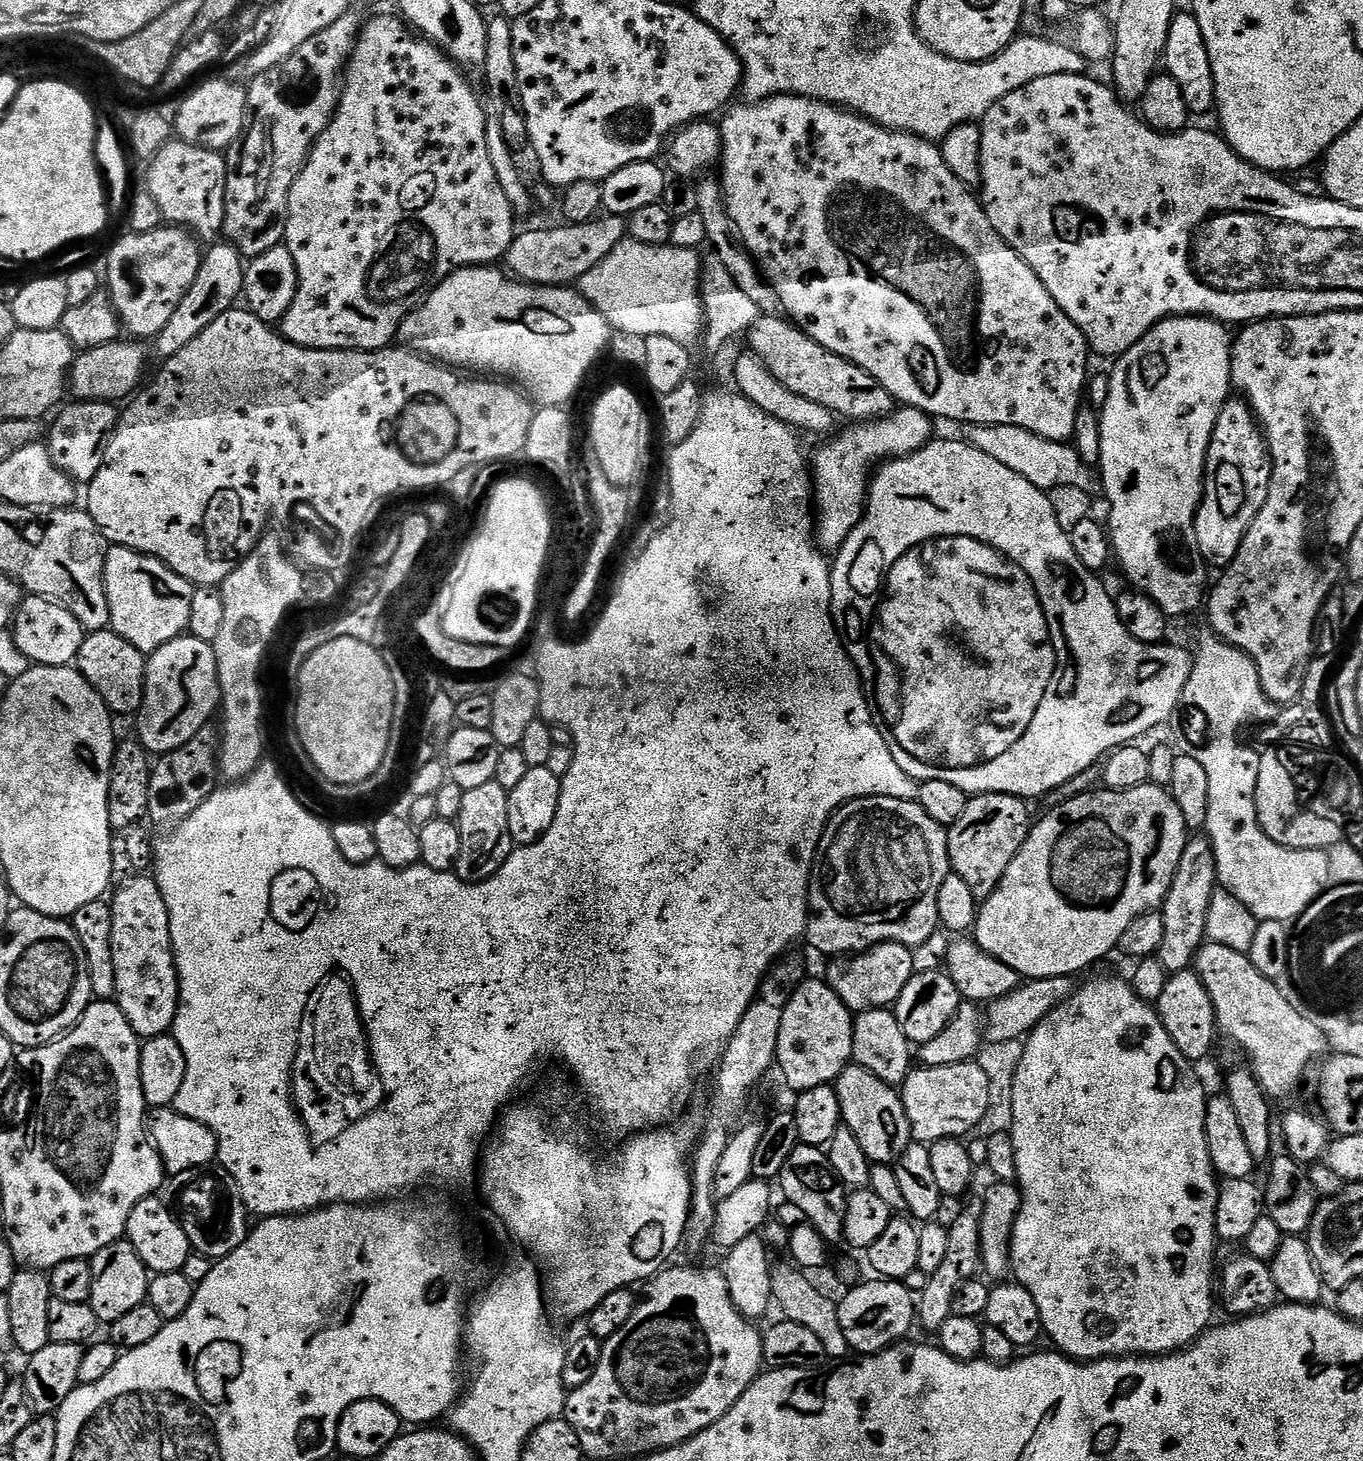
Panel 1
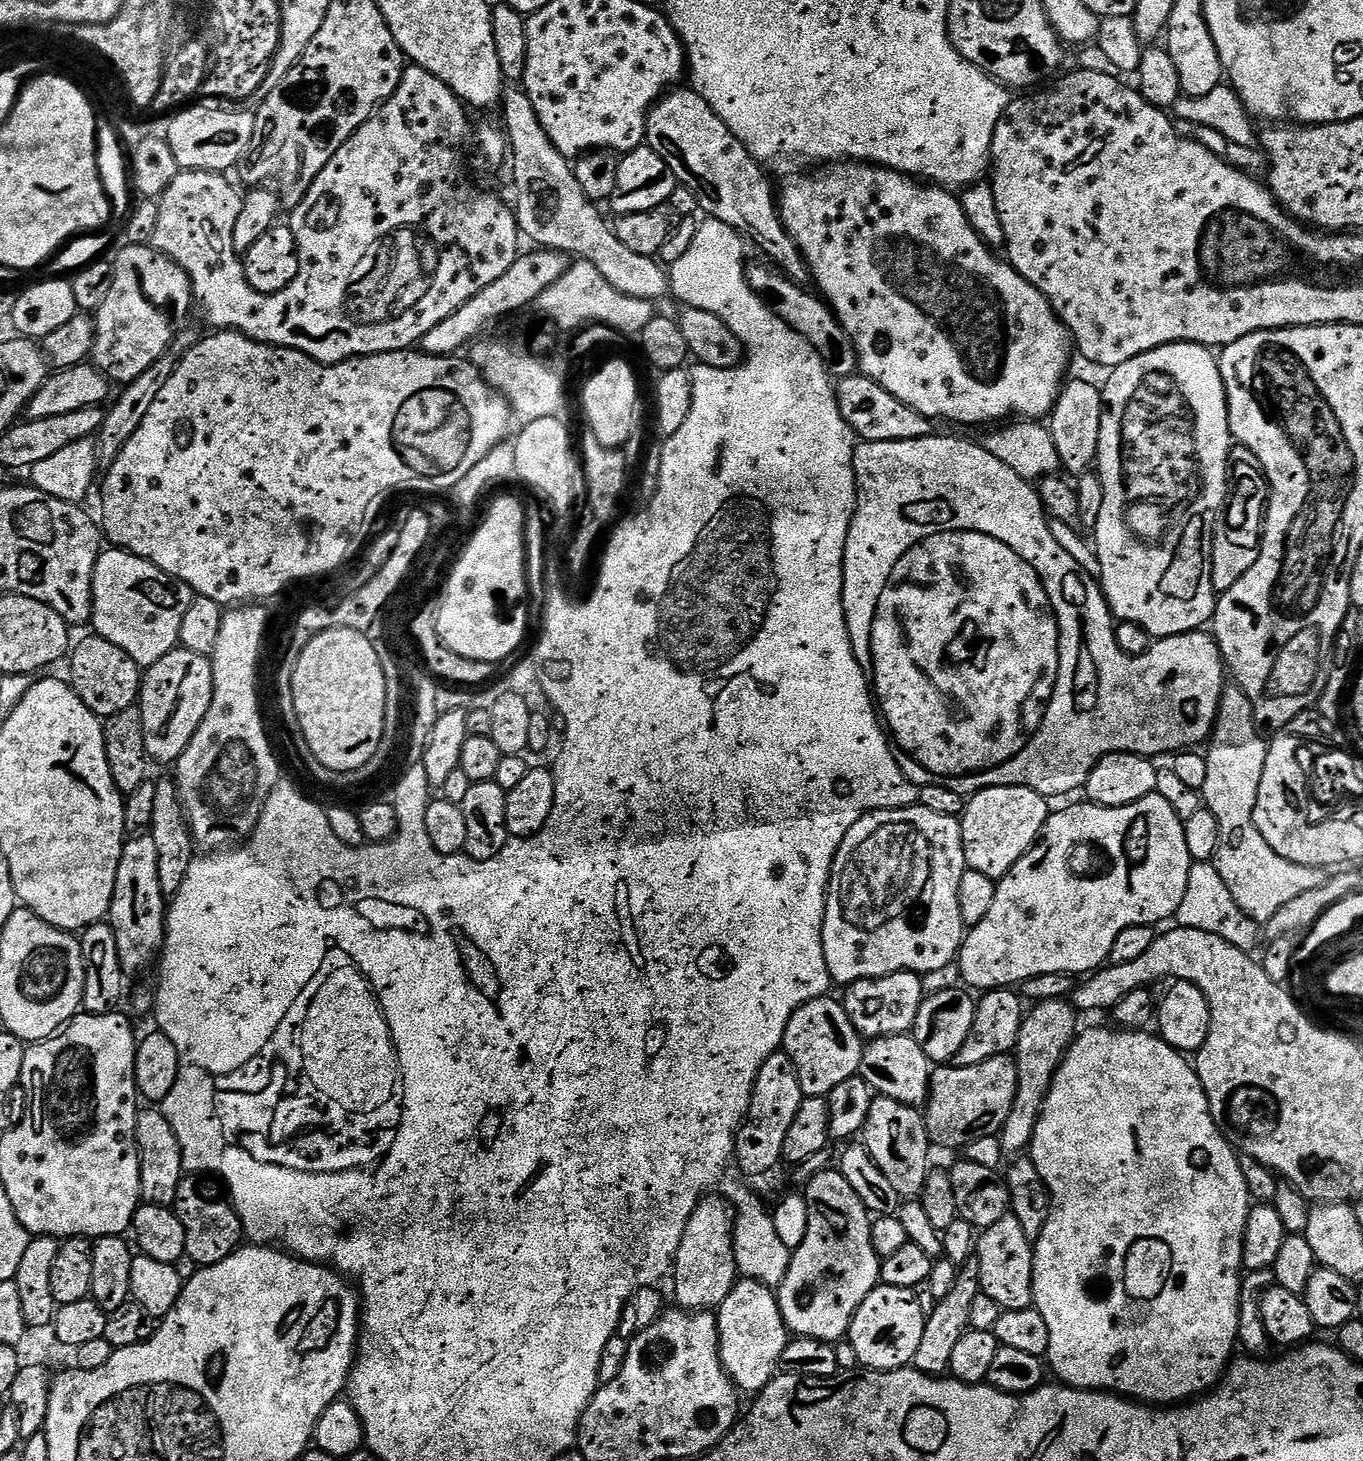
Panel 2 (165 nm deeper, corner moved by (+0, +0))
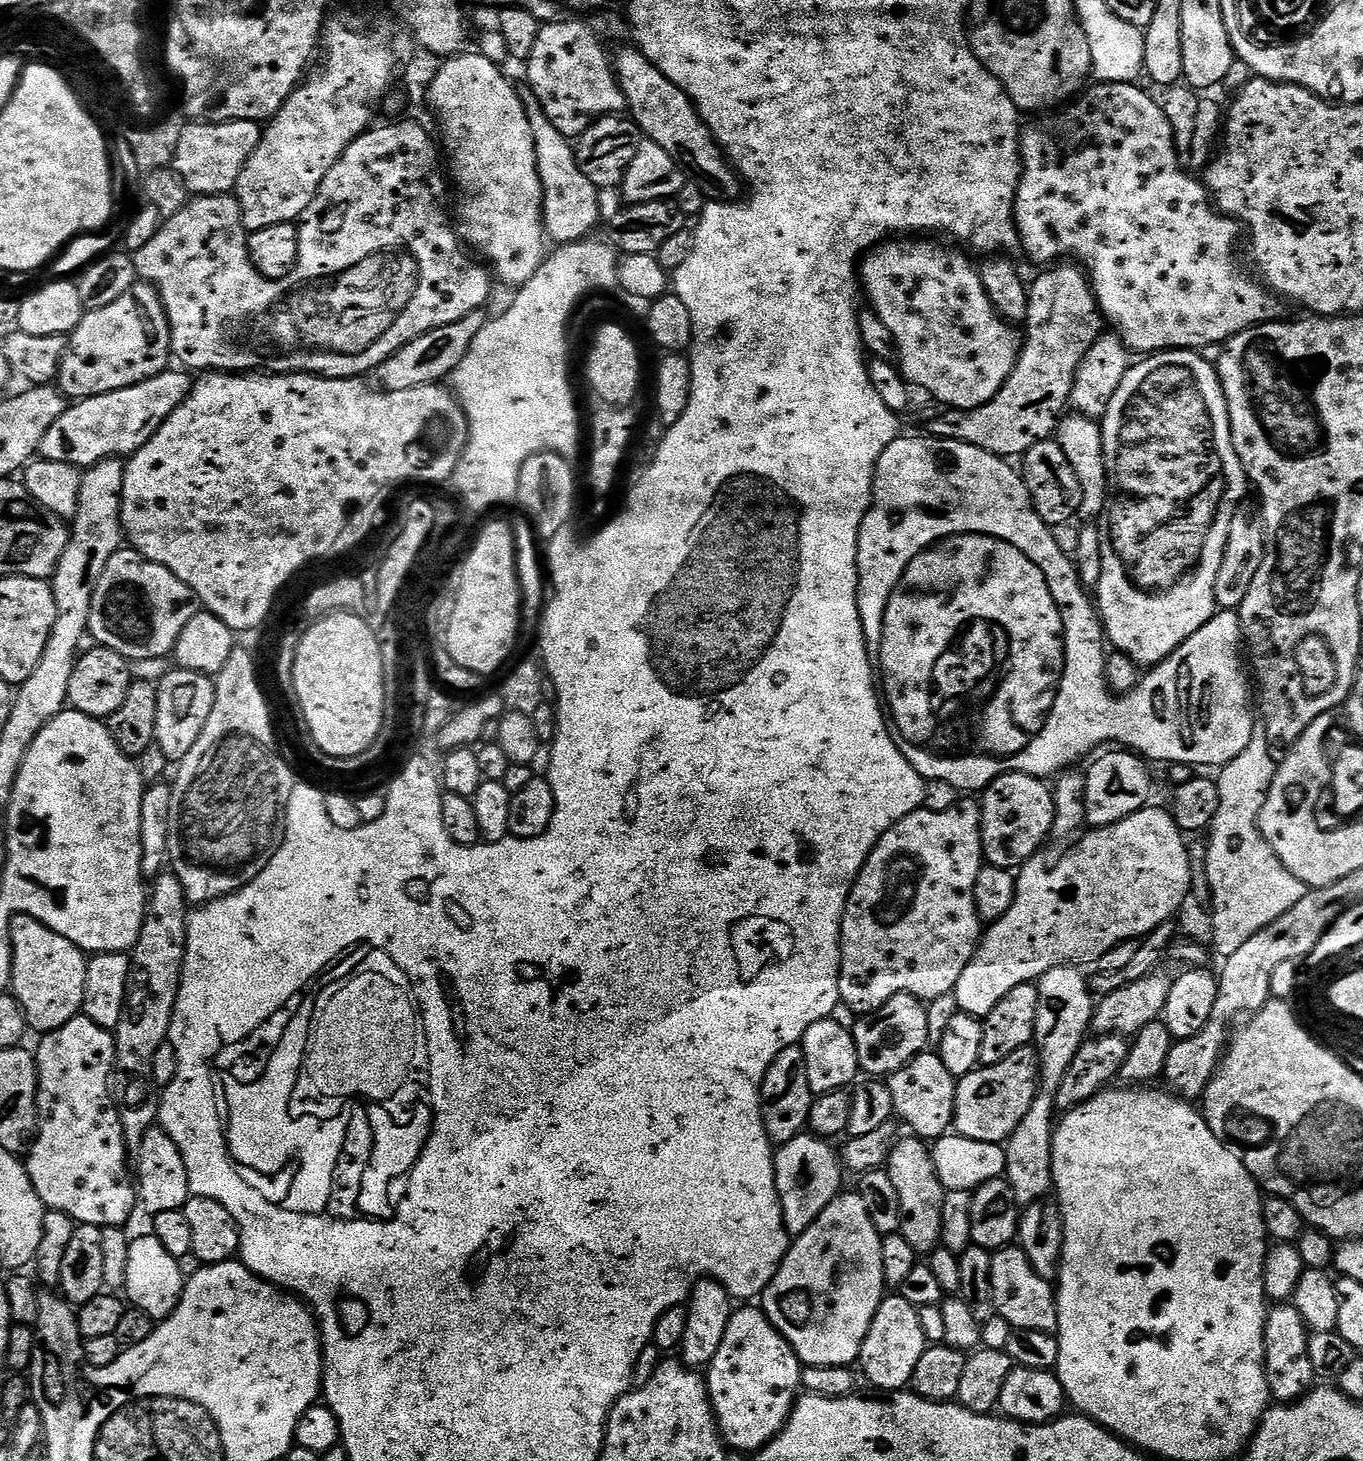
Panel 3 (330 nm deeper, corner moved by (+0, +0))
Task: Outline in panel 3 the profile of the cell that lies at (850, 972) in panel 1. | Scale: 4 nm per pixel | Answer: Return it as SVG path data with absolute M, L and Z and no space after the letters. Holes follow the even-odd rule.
M894 994L890 1002L878 1006L878 1010L859 1017L855 1022L857 1024L851 1025L850 1031L858 1050L861 1073L869 1077L890 1077L929 1047L926 1004L917 996Z

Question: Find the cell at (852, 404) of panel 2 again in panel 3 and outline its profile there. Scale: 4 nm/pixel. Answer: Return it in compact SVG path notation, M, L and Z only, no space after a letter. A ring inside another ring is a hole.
M1056 262L1051 266L1045 267L1044 272L1036 281L1031 281L1028 290L1028 309L1026 310L1026 318L1022 325L1022 347L1020 350L1020 356L1016 360L1014 370L1010 374L1010 378L1006 378L1006 382L998 390L998 394L994 394L994 398L990 398L990 402L986 402L982 406L977 408L954 408L945 411L945 416L940 416L932 424L930 429L933 437L941 440L953 440L954 442L962 442L963 444L969 444L970 446L978 446L978 450L986 450L990 454L1001 458L1016 458L1023 457L1035 443L1040 443L1043 440L1049 439L1057 431L1057 425L1060 423L1062 417L1065 415L1066 410L1069 407L1072 398L1072 387L1076 381L1076 375L1078 370L1082 366L1082 362L1086 358L1086 354L1094 347L1096 341L1100 339L1102 335L1102 317L1100 314L1100 308L1096 304L1096 296L1092 293L1092 282L1088 278L1088 273L1079 263L1076 262Z

